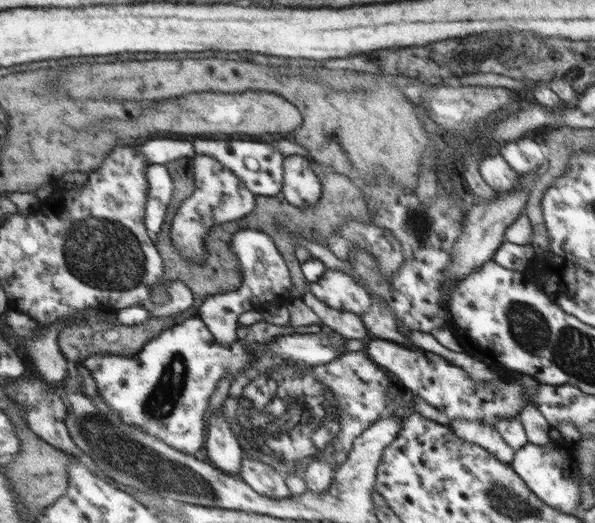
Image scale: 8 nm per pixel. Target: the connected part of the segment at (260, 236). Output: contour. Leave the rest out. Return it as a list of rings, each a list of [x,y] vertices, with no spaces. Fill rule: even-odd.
[[[239,229],[232,235],[229,251],[233,254],[238,273],[242,277],[239,288],[233,292],[207,296],[196,313],[207,331],[211,333],[213,340],[219,345],[231,345],[236,341],[240,312],[257,310],[267,303],[284,303],[289,299],[289,289],[291,289],[287,267],[273,246],[271,236],[255,229]]]

